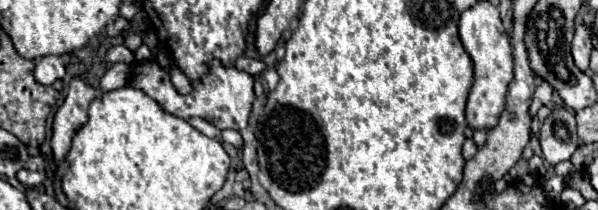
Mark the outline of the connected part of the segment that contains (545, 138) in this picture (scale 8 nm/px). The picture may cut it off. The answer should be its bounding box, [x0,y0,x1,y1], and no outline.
[540,110,578,166]

